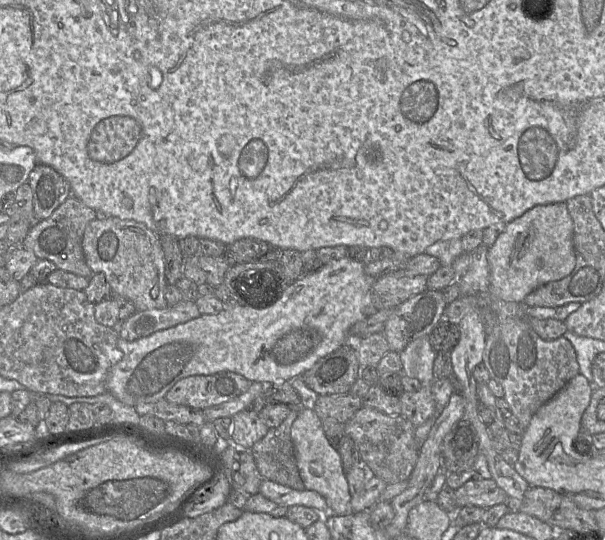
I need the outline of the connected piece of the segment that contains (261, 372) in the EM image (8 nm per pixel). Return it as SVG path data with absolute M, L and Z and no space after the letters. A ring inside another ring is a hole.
M346 256L324 264L315 271L304 272L286 285L280 297L267 307L254 308L227 303L217 314L201 314L197 318L134 341L119 337L117 346L123 352L123 358L108 372L106 392L134 407L139 403L156 402L164 398L178 380L192 375L230 371L251 382L263 384L289 381L302 376L319 359L349 342L349 329L352 325L377 311L371 308L371 289L376 278L367 275L364 267L363 262Z

